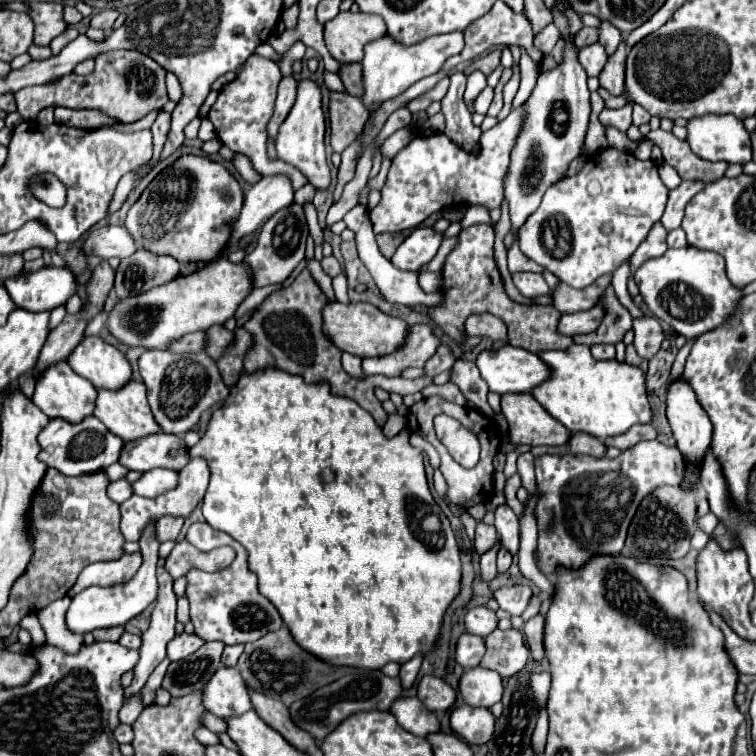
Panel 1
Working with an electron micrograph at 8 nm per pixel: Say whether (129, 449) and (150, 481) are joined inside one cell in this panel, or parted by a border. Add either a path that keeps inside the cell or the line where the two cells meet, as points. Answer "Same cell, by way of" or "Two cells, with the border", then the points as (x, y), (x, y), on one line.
Two cells, with the border (144, 473), (148, 472), (149, 470), (154, 470), (157, 468), (170, 468), (175, 469), (176, 471), (180, 471)

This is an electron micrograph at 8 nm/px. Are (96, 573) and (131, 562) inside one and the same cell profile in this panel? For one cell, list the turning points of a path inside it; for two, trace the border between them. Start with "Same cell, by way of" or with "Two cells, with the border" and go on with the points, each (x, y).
Same cell, by way of (113, 567)

